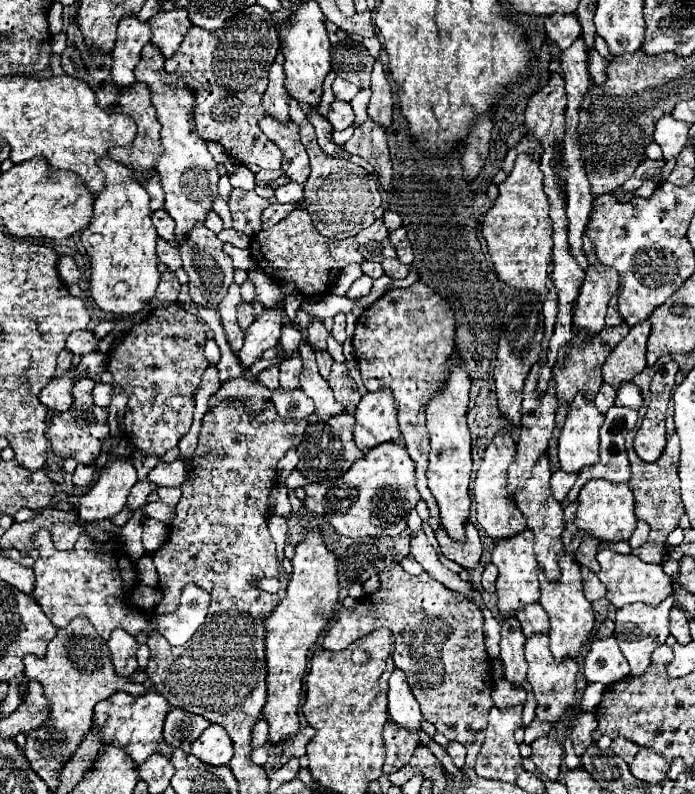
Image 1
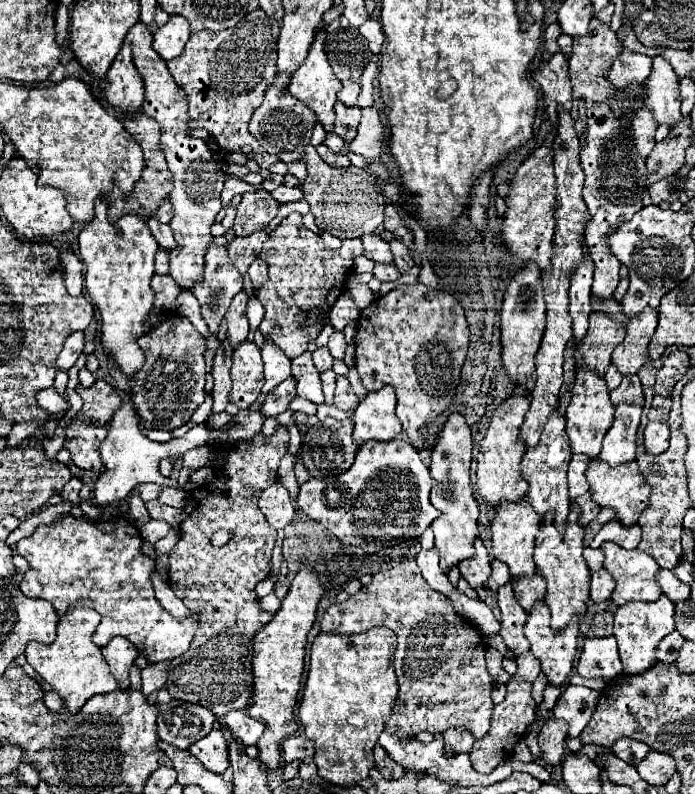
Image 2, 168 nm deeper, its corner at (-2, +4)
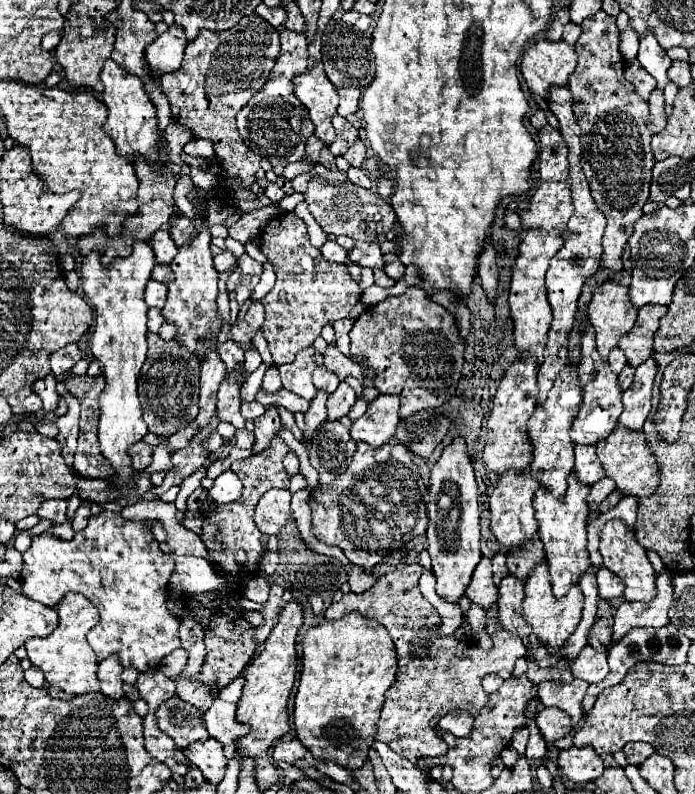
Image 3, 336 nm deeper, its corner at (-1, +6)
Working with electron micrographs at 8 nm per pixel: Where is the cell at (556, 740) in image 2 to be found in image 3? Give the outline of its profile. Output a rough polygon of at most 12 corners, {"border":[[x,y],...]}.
{"border":[[542,708],[536,724],[546,740],[560,740],[572,730],[570,716]]}

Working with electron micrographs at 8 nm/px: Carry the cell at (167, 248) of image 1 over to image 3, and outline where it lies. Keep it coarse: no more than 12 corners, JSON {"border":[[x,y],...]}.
{"border":[[154,266],[152,278],[170,284],[174,272],[170,266]]}

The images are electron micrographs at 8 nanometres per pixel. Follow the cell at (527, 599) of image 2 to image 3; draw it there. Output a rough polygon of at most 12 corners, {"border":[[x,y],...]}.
{"border":[[536,534],[526,550],[510,550],[506,566],[512,576],[526,580],[544,560]]}

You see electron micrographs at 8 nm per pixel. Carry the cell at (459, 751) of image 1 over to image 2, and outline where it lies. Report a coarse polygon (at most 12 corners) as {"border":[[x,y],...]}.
{"border":[[463,728],[443,734],[455,754],[469,754],[475,738]]}

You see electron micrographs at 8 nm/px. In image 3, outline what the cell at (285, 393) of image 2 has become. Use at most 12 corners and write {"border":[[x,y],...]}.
{"border":[[268,406],[254,420],[256,442],[252,454],[270,446],[274,434],[282,428],[278,408]]}

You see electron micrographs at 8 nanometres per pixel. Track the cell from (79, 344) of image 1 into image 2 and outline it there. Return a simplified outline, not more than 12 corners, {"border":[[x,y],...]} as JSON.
{"border":[[83,332],[63,344],[57,368],[69,370],[83,352]]}

